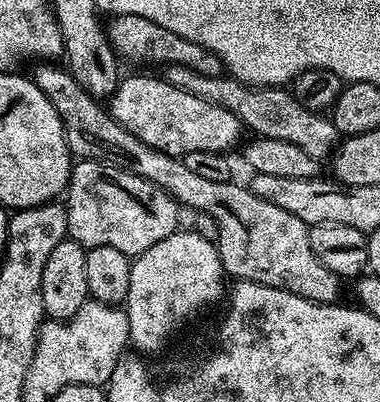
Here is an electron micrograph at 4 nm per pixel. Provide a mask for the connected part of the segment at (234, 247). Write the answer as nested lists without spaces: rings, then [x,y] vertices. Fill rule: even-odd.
[[[37,62],[32,65],[32,68],[31,78],[37,83],[39,90],[43,90],[43,94],[47,94],[47,102],[51,102],[51,106],[55,106],[55,114],[59,114],[59,118],[63,122],[65,141],[69,151],[77,160],[103,162],[121,168],[124,172],[135,174],[139,178],[147,178],[147,182],[159,186],[171,199],[176,200],[178,205],[193,208],[197,213],[206,212],[208,216],[215,218],[215,226],[219,226],[219,236],[215,243],[226,277],[232,278],[234,281],[250,280],[251,282],[259,282],[263,286],[275,286],[275,290],[287,290],[299,298],[312,300],[314,304],[336,304],[342,299],[342,277],[327,270],[327,266],[323,266],[323,262],[319,262],[315,250],[311,250],[310,225],[295,218],[295,214],[287,214],[287,210],[282,210],[279,206],[274,206],[271,202],[259,198],[253,192],[252,187],[245,185],[244,188],[243,185],[233,184],[234,182],[229,180],[211,182],[207,178],[194,174],[186,166],[184,159],[169,156],[166,152],[160,152],[147,146],[147,142],[135,138],[135,134],[131,134],[123,126],[119,126],[119,122],[115,122],[115,118],[110,116],[103,107],[102,101],[87,94],[87,90],[83,90],[79,86],[79,82],[75,82],[68,67],[57,62]]]

